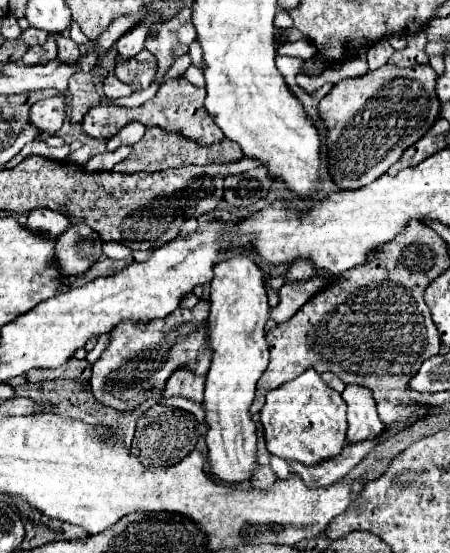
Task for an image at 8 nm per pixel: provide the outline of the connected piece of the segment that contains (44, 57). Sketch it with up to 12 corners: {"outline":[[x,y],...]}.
{"outline":[[56,34],[30,46],[22,64],[46,64],[56,58]]}

